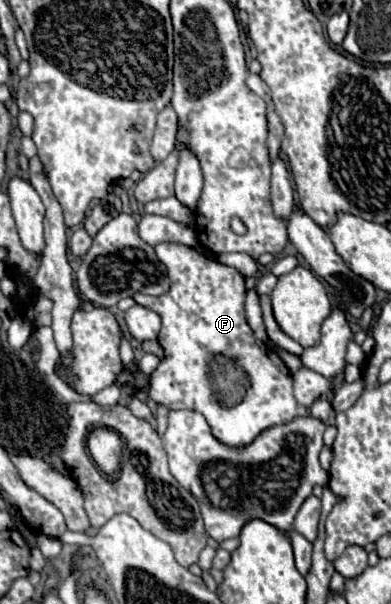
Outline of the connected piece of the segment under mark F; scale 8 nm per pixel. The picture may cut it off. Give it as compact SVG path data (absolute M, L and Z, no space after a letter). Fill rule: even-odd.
M161 242L155 246L155 252L167 268L171 288L161 296L133 296L137 304L161 316L161 332L157 340L165 356L151 374L151 400L163 404L167 410L201 412L211 426L213 436L231 448L245 448L245 444L251 444L265 432L265 428L271 428L273 424L289 424L297 416L305 416L307 408L297 404L293 396L293 380L287 366L273 350L267 350L263 342L255 340L253 330L245 320L243 302L247 288L243 274L185 244ZM213 354L223 354L223 358L211 360L207 370L207 360ZM225 356L235 356L237 362ZM209 380L221 406L215 402L215 392Z

